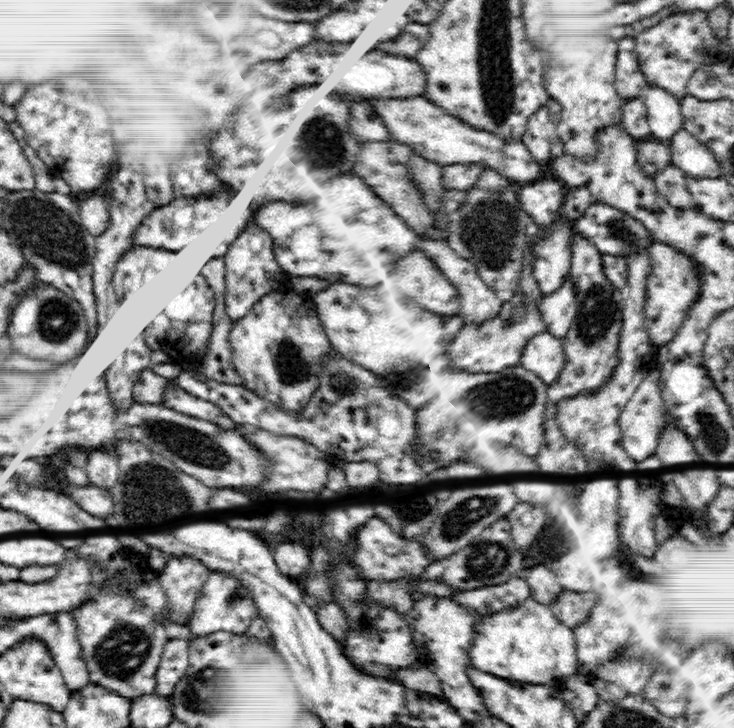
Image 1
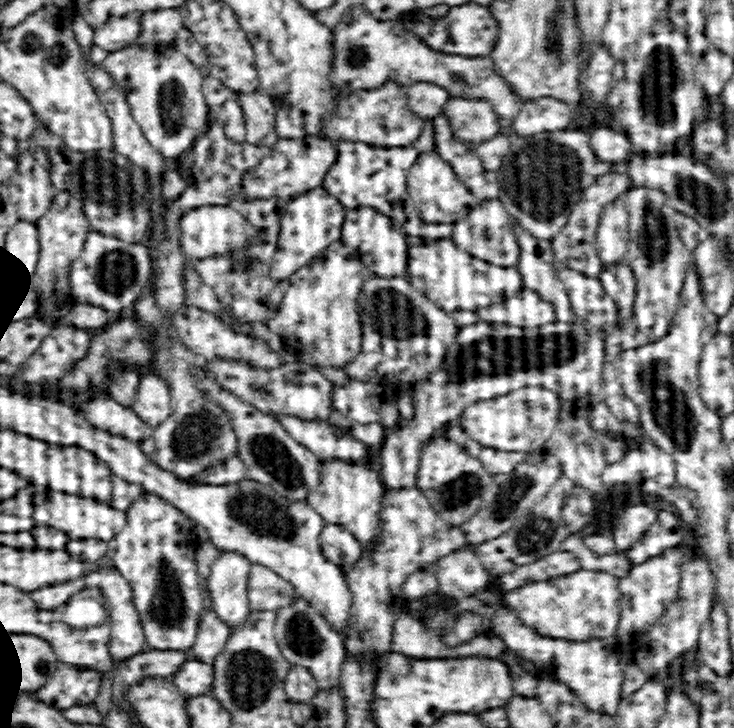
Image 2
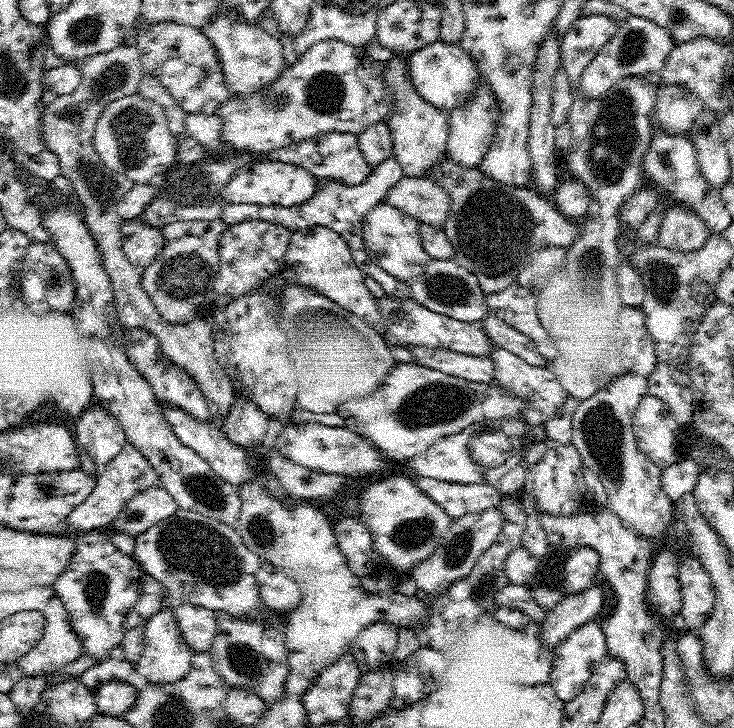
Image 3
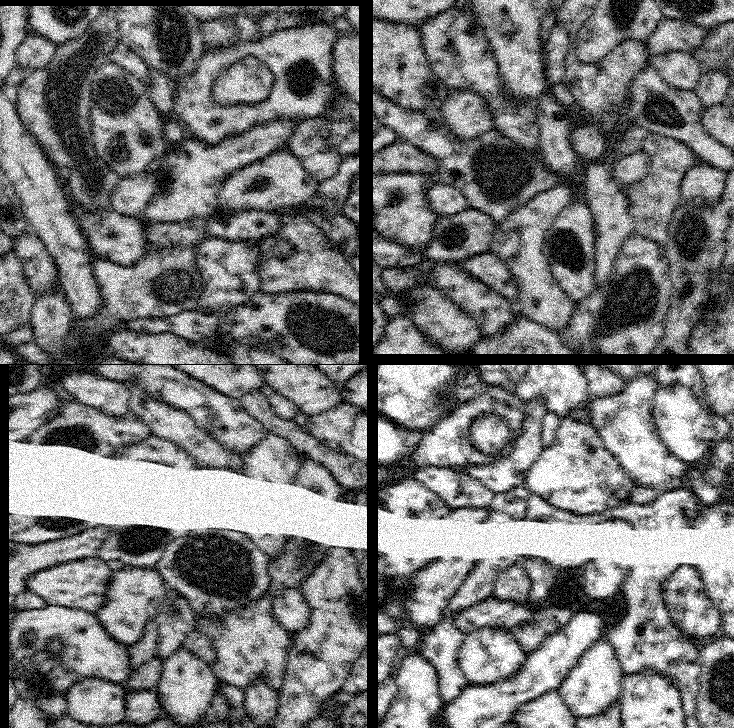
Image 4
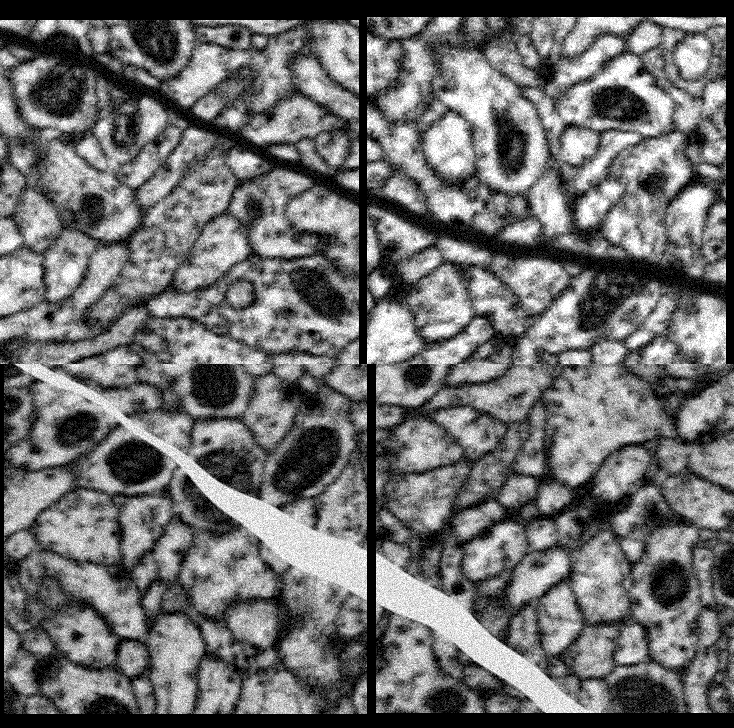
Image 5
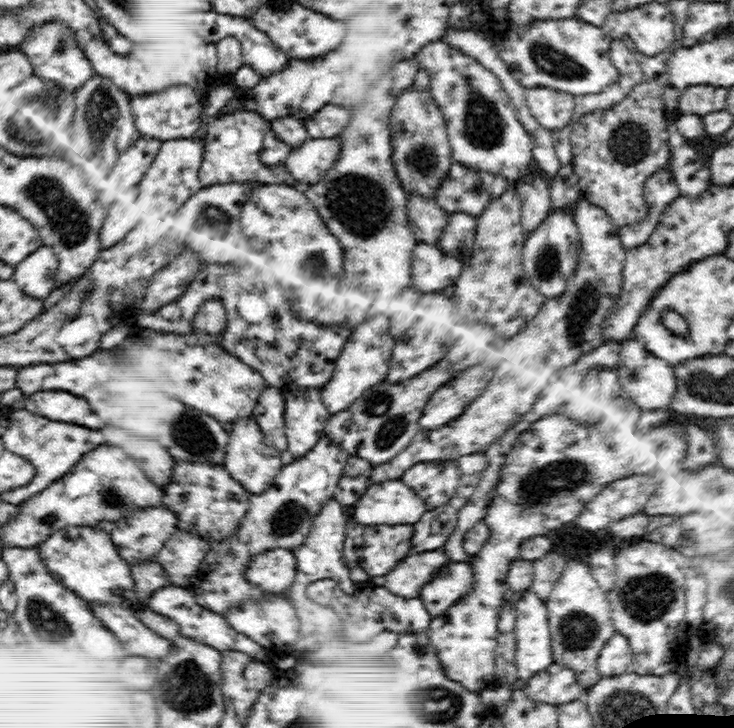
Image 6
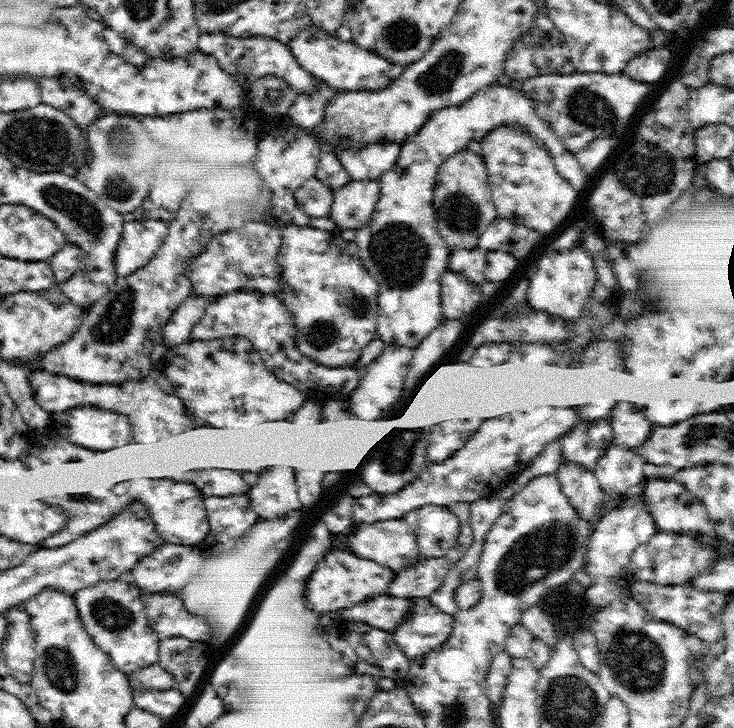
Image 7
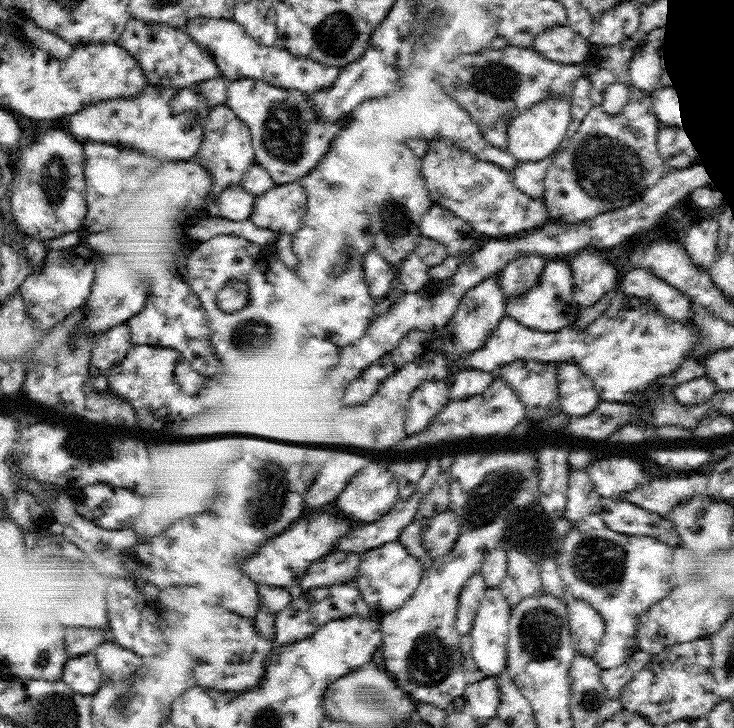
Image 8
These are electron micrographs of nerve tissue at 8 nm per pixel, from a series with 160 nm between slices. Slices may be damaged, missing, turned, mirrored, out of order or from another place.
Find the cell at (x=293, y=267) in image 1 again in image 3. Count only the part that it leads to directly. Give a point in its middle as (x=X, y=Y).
(x=337, y=207)

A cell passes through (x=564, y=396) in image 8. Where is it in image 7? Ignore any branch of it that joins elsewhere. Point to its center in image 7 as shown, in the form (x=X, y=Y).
(x=632, y=428)

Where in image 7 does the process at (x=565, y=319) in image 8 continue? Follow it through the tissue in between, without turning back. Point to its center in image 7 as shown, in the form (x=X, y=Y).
(x=561, y=289)

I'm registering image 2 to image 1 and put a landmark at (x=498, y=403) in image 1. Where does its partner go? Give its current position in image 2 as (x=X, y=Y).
(x=560, y=348)

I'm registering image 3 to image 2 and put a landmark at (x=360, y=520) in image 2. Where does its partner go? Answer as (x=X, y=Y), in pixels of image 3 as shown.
(x=304, y=557)

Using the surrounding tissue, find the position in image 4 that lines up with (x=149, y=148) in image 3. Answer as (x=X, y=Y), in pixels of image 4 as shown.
(x=135, y=128)

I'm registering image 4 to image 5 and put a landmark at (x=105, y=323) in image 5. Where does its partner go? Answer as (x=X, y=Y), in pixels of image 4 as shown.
(x=97, y=336)

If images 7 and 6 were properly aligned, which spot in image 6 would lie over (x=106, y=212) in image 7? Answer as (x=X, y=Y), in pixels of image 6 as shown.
(x=86, y=204)

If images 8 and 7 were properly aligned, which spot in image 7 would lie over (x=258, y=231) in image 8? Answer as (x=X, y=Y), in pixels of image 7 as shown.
(x=327, y=233)

